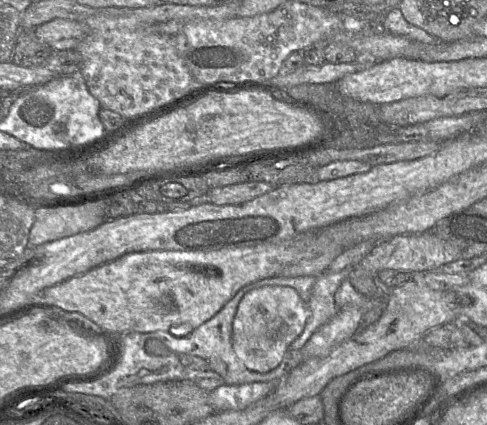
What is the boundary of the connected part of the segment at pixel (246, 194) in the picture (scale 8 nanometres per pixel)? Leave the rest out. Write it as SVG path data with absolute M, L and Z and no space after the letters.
M249 181L223 187L210 188L207 192L209 203L216 205L235 205L251 201L264 195L276 186L259 181Z

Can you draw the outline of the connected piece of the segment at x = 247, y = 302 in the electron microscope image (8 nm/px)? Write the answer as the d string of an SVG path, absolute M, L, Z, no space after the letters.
M271 285L253 289L238 305L232 324L233 348L249 370L269 372L281 363L290 345L302 333L309 316L307 303L291 287Z

